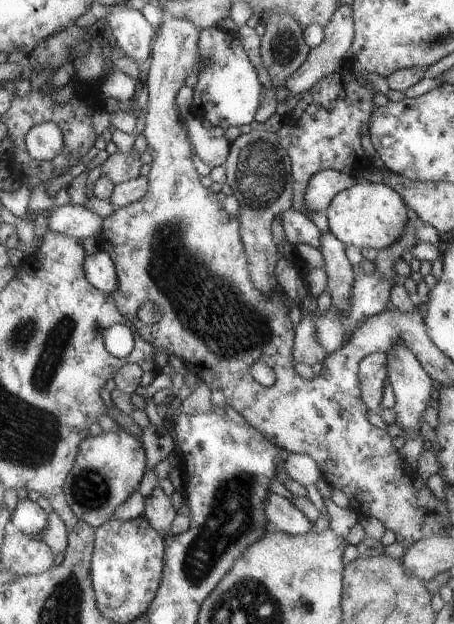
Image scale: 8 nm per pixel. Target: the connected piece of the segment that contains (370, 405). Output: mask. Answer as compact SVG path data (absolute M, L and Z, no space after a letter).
M383 351L366 355L359 363L361 398L369 410L376 411L382 401L384 381L389 375L387 354Z

